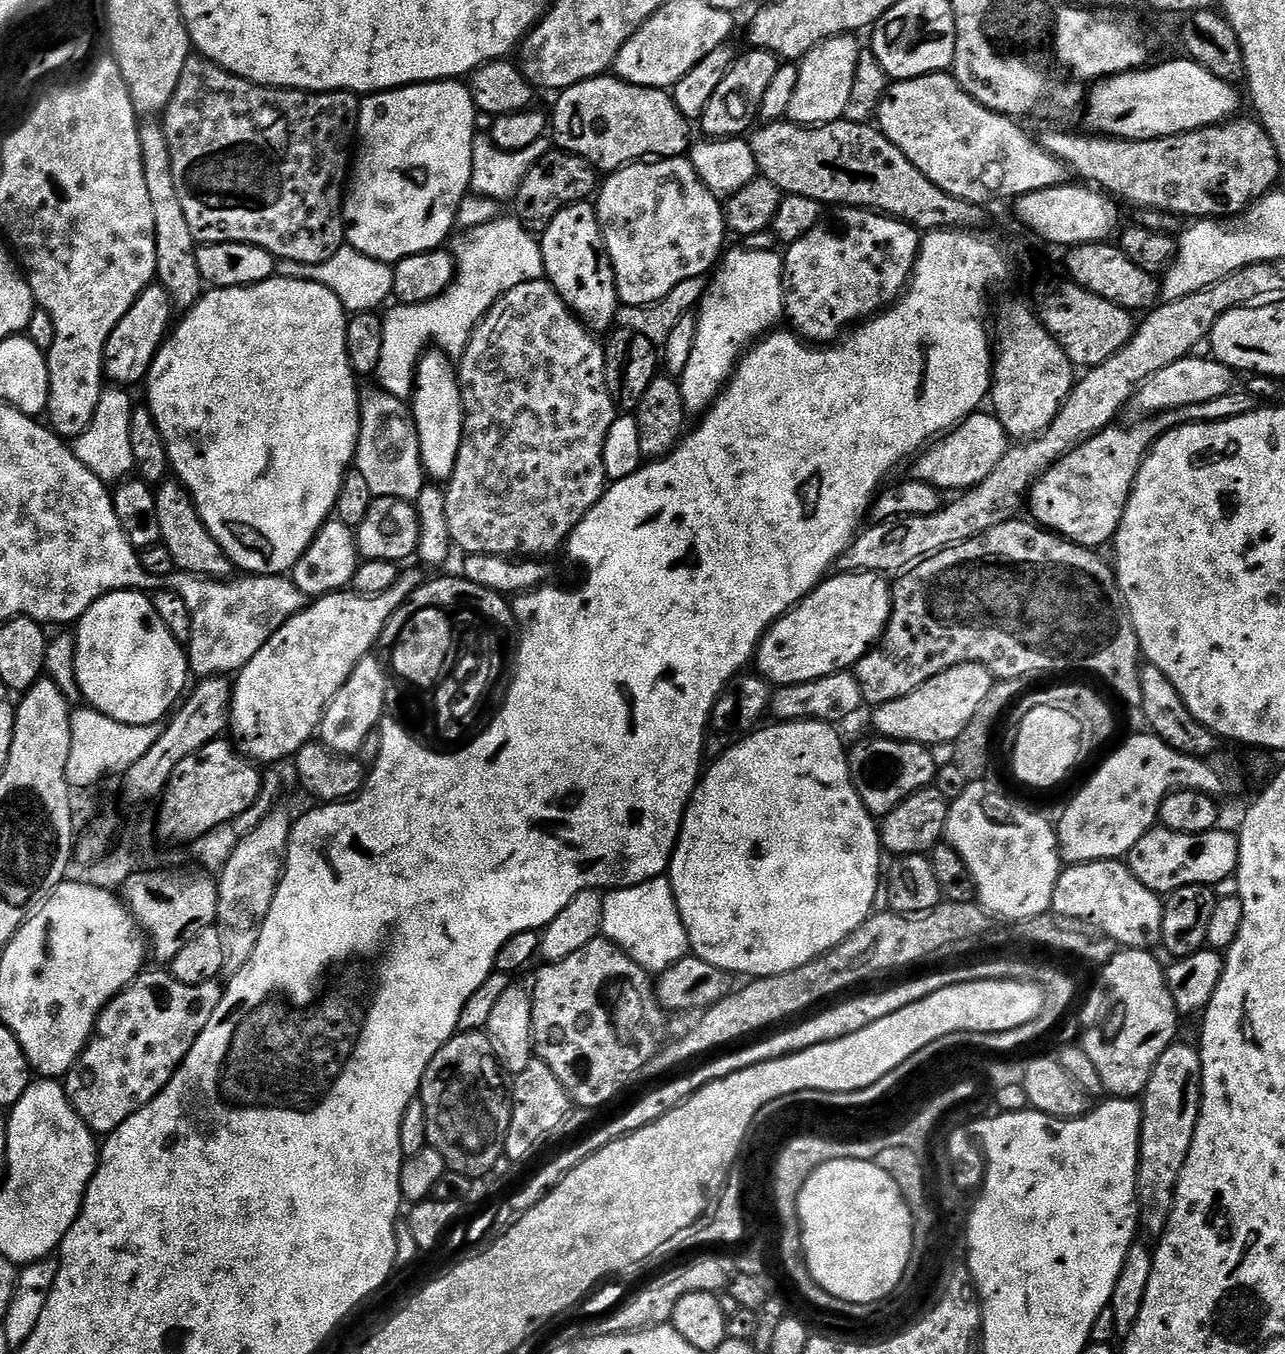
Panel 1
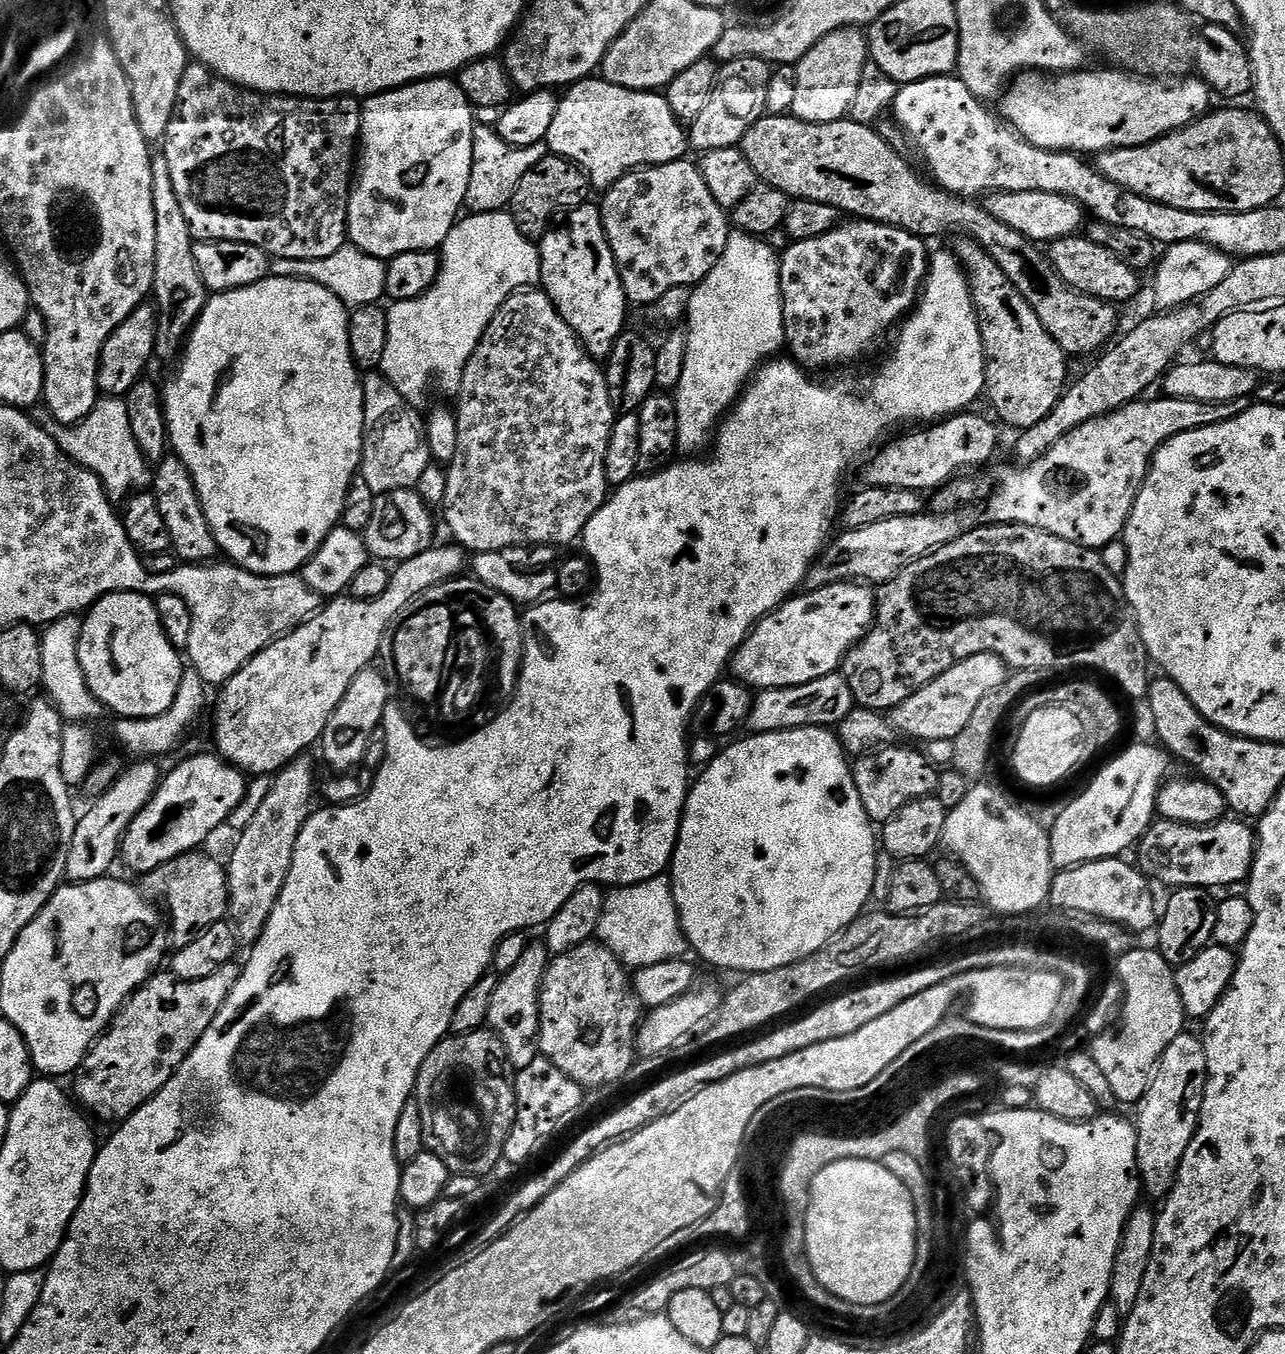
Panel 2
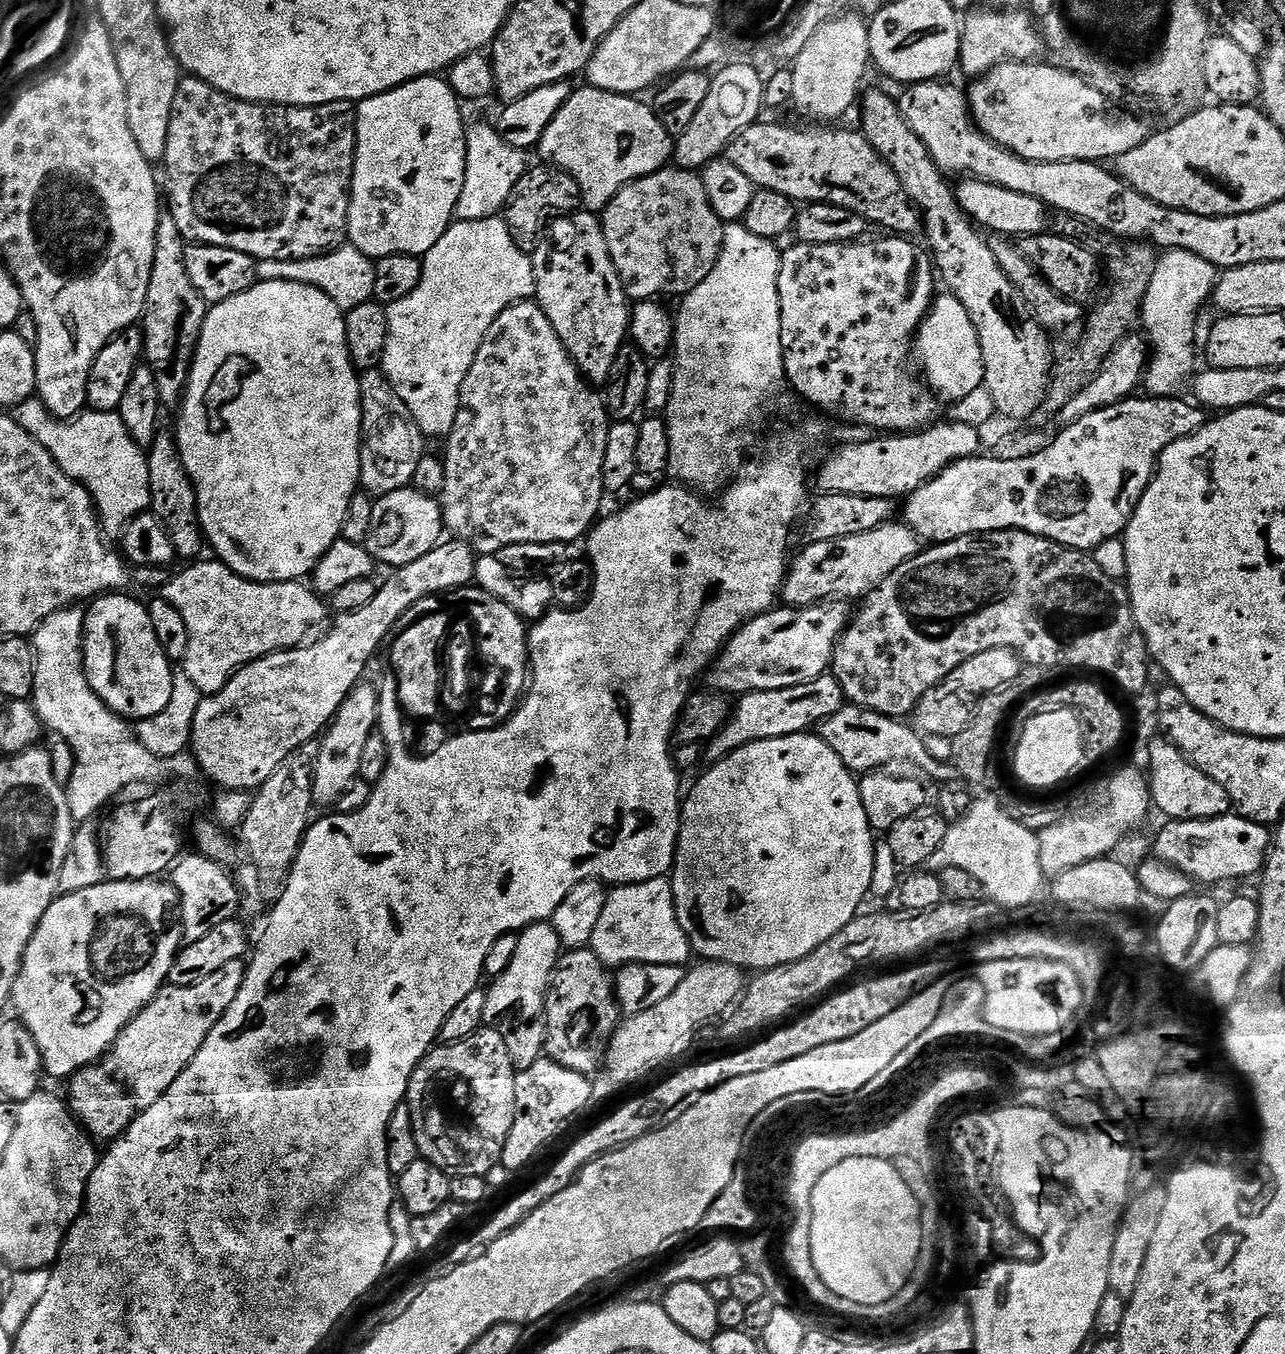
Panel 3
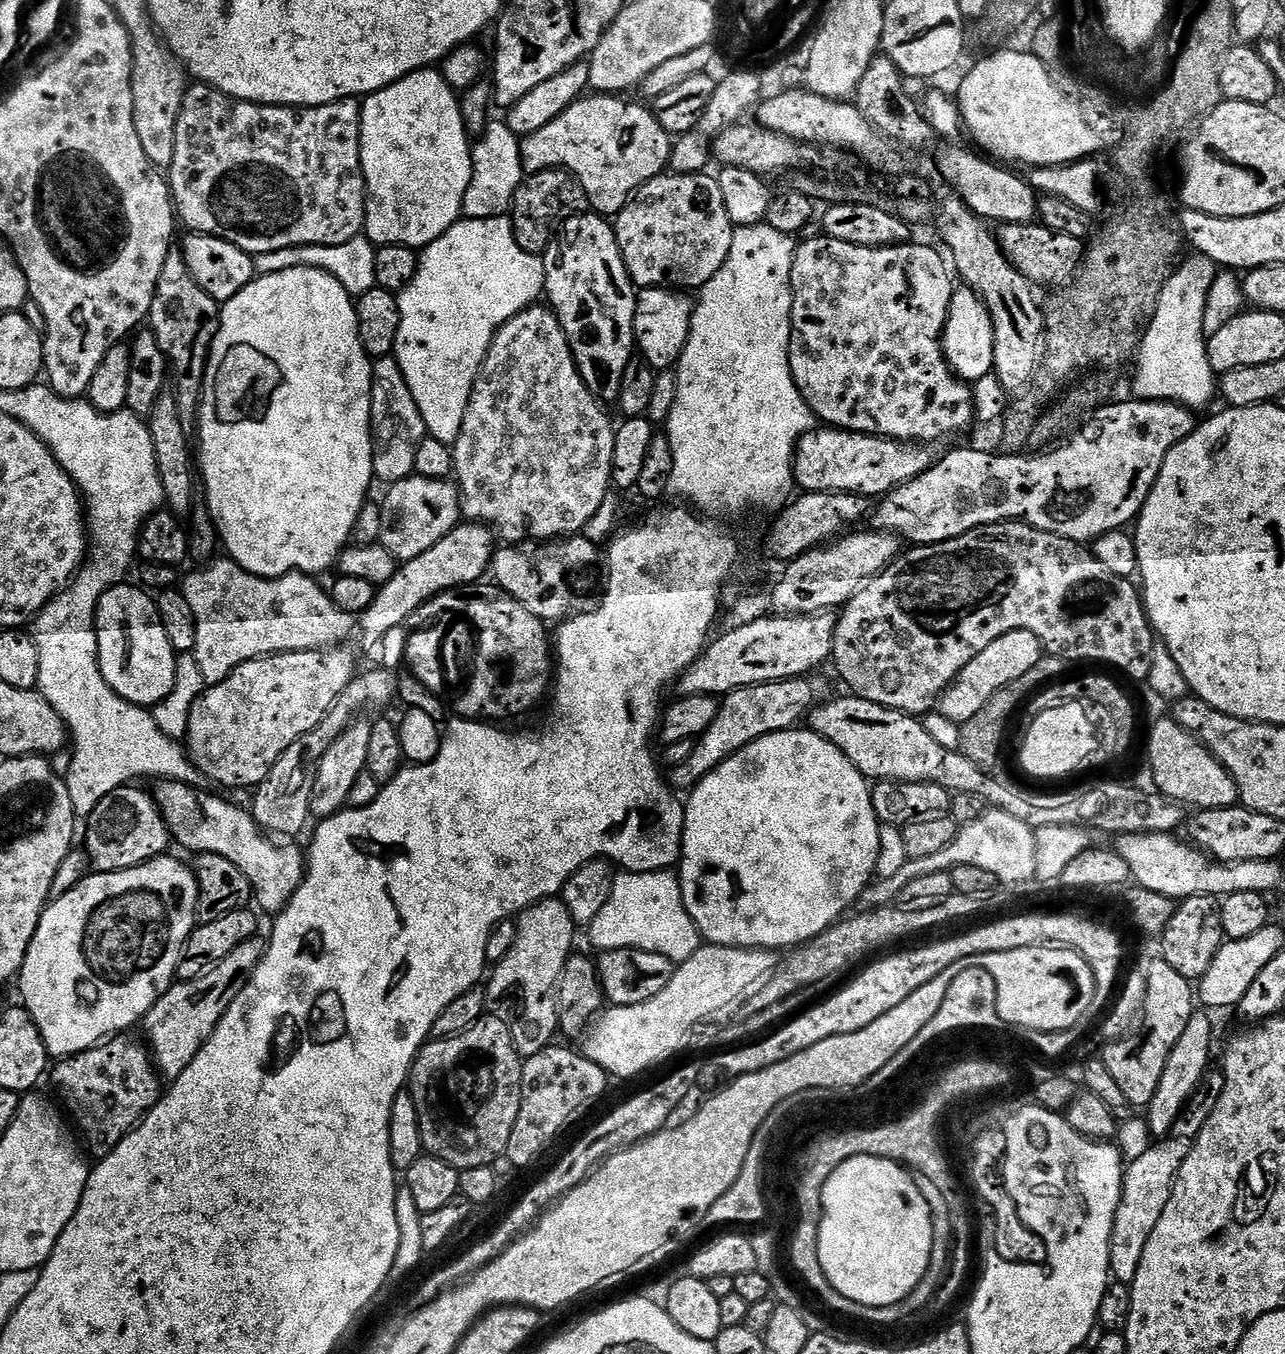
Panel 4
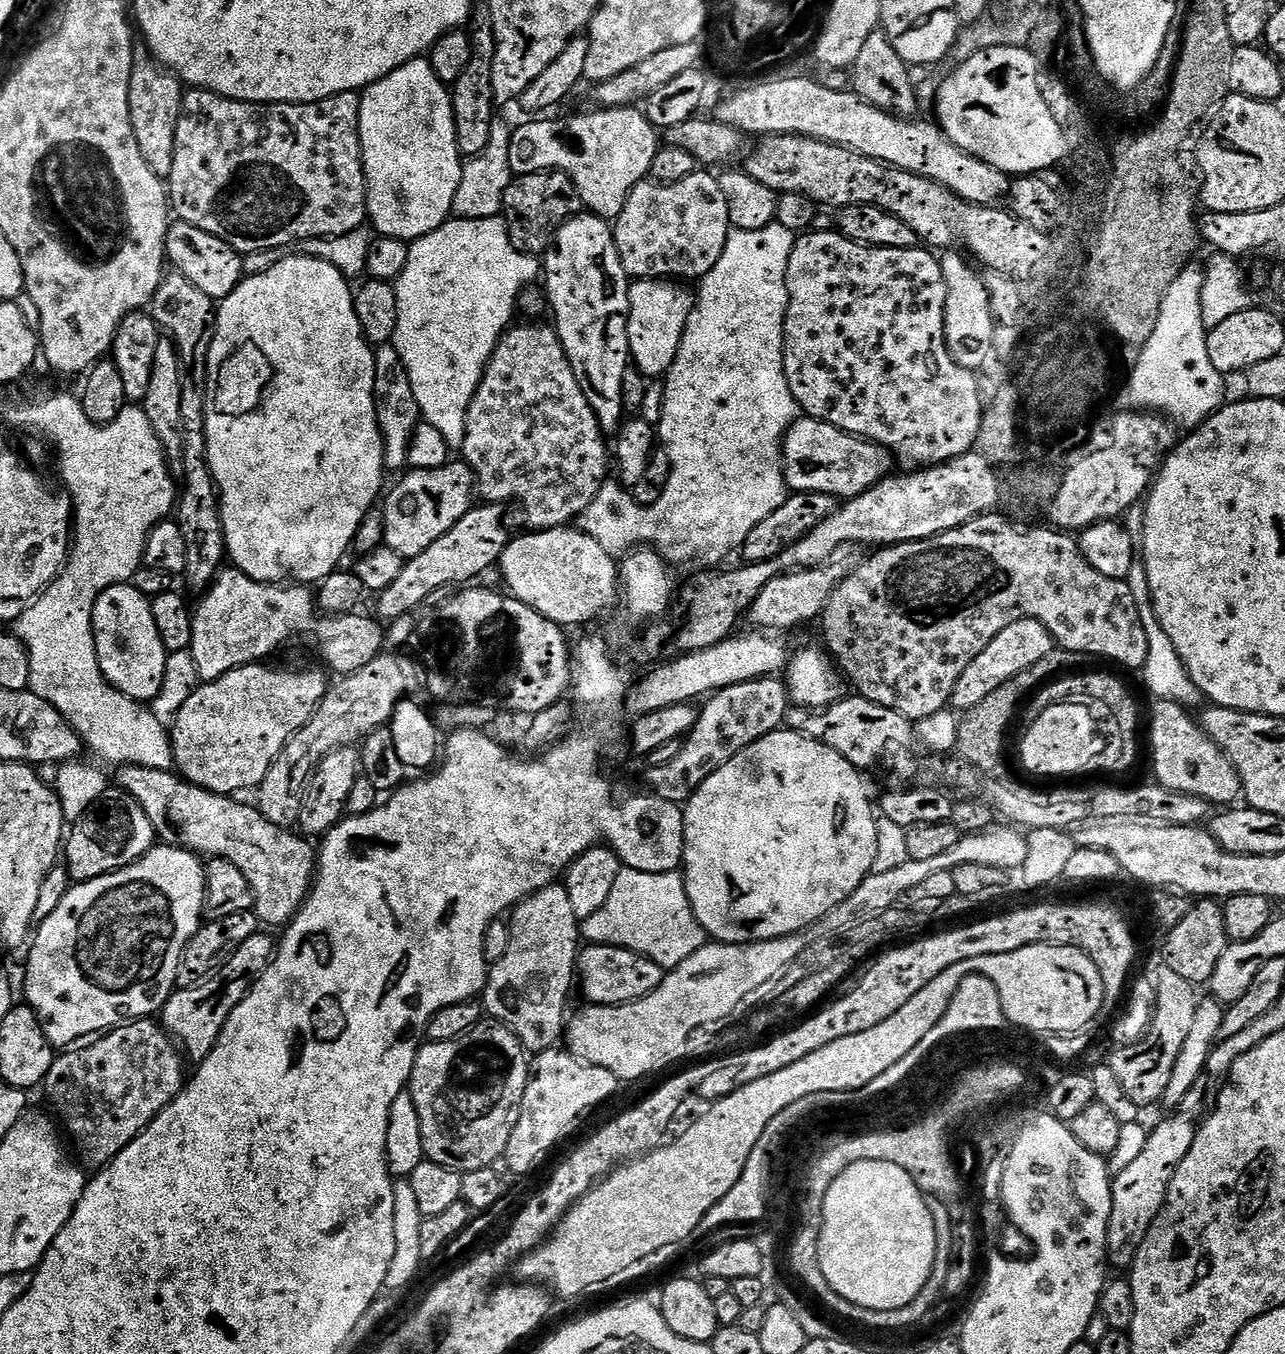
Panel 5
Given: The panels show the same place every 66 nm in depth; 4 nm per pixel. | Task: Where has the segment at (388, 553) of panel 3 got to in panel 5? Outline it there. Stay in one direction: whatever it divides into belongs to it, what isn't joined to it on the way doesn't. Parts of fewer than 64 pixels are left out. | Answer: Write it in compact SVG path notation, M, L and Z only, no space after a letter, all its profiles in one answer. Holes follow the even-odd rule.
M449 462L434 470L417 468L407 474L389 496L387 493L383 497L382 511L386 524L384 544L399 556L411 558L422 554L426 546L434 546L470 511L474 504L474 477L463 462Z

